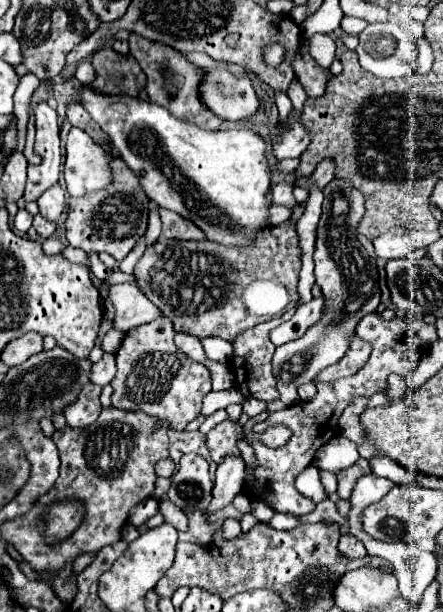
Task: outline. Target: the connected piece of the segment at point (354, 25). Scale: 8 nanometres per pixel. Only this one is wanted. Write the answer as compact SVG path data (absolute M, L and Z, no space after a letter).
M344 16L340 27L350 35L359 35L367 27L367 21L365 19L357 19L357 17Z

